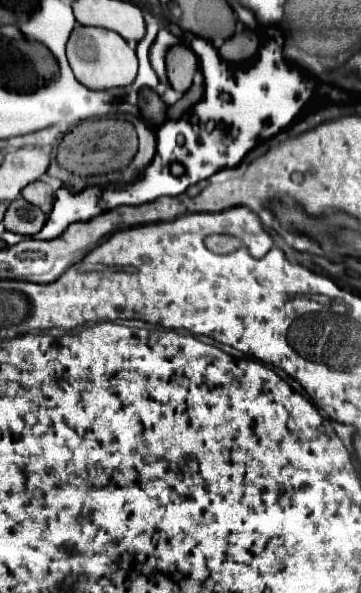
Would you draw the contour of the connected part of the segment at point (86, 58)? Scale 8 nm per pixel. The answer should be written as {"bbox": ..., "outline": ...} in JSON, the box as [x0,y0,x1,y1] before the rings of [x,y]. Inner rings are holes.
{"bbox":[67,25,137,89],"outline":[[[75,25],[67,41],[67,59],[77,81],[81,81],[89,89],[111,89],[129,85],[137,75],[135,49],[115,31],[101,27]]]}

